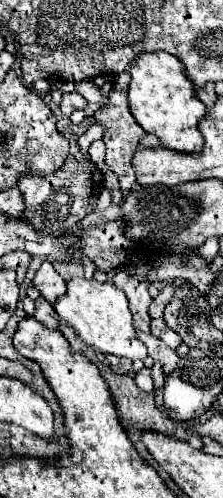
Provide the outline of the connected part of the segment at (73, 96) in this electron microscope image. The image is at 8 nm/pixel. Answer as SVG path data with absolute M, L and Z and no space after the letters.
M79 92L63 94L63 100L61 100L61 104L59 104L59 108L61 108L61 112L63 112L65 116L71 116L73 110L77 110L77 108L85 108L85 106L87 106L87 100L85 100Z

